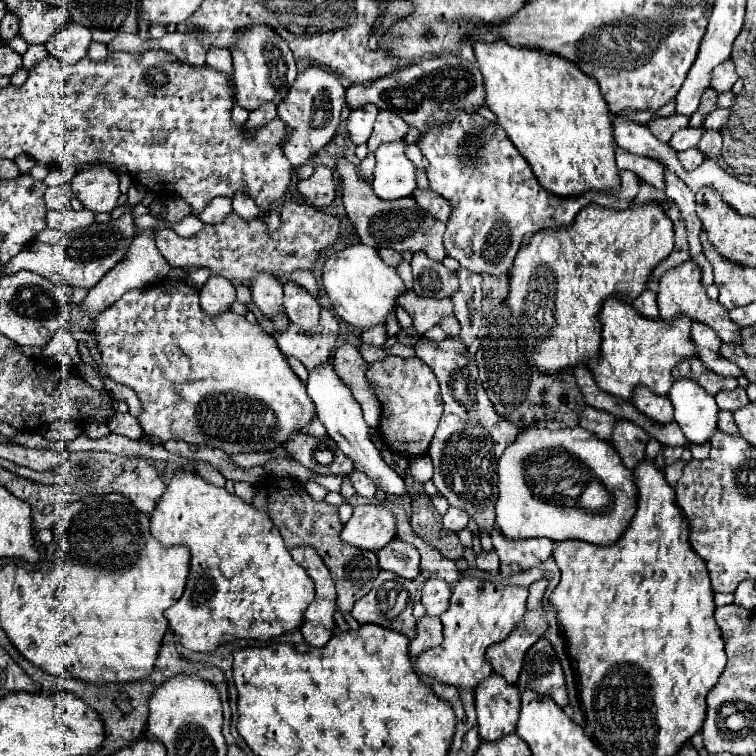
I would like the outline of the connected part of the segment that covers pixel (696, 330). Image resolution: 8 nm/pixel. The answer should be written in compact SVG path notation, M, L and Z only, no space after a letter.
M693 320L691 324L691 340L697 346L697 356L699 360L703 360L703 364L713 370L715 374L721 376L741 376L741 368L735 366L733 362L727 362L721 354L719 354L719 336L715 334L713 328L707 328L707 324L699 324Z

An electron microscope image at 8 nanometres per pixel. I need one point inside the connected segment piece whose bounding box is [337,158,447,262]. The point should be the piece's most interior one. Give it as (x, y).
(401, 224)

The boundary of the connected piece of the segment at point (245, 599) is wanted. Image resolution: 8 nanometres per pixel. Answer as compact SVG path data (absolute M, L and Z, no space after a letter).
M179 470L171 478L165 494L155 504L149 520L151 536L155 536L155 540L159 540L163 546L187 544L191 550L185 592L165 612L169 628L179 636L185 648L211 652L219 644L233 642L237 638L269 640L301 626L303 612L313 602L315 588L307 572L303 572L303 568L291 558L275 524L271 524L271 518L267 518L267 512L257 510L237 494L229 494L225 488L213 486L195 472Z

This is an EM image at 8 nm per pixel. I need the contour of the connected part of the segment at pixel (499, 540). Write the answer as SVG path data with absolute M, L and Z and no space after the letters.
M495 526L491 530L493 548L503 564L517 562L523 570L533 568L539 562L547 560L553 554L553 542L547 538L531 538L531 540L507 540Z

